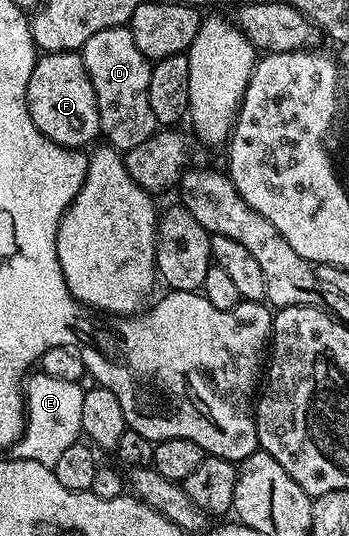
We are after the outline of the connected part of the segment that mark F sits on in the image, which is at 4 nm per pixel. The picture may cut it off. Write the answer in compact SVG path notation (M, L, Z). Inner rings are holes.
M78 51L44 53L38 57L31 80L27 80L27 108L35 128L39 128L47 140L68 150L92 147L101 134L95 88Z

